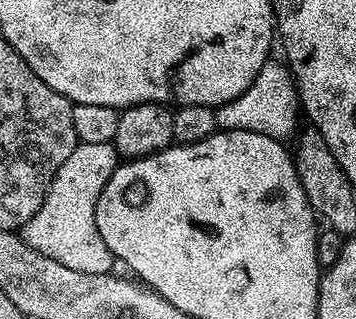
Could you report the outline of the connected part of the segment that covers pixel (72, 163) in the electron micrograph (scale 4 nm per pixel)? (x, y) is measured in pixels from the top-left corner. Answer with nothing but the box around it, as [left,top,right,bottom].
[22,143,117,274]

